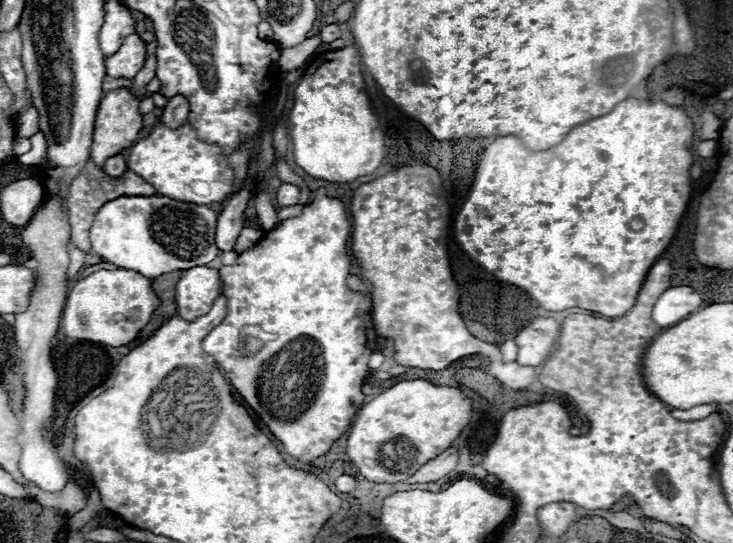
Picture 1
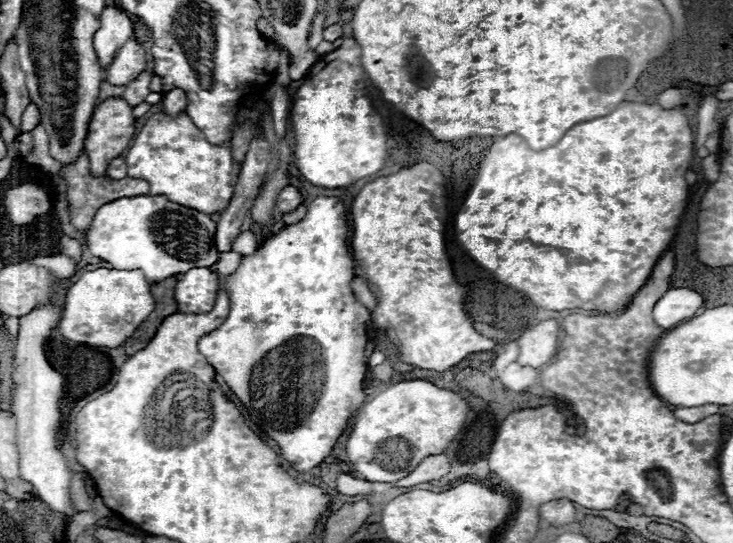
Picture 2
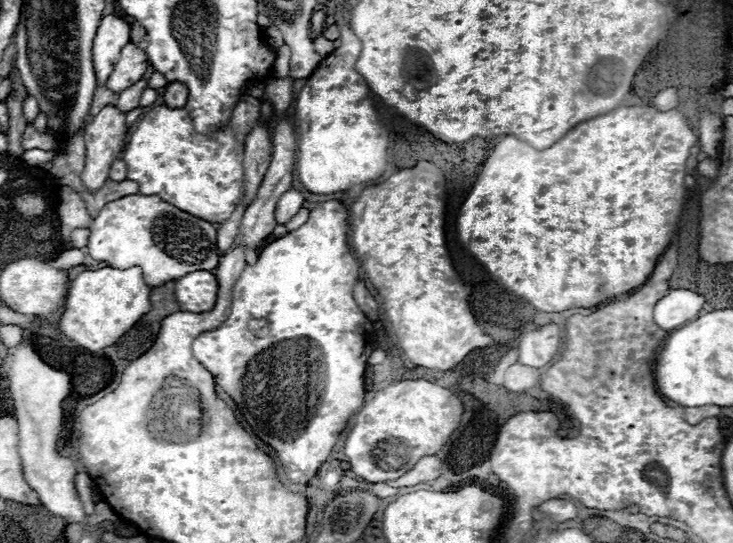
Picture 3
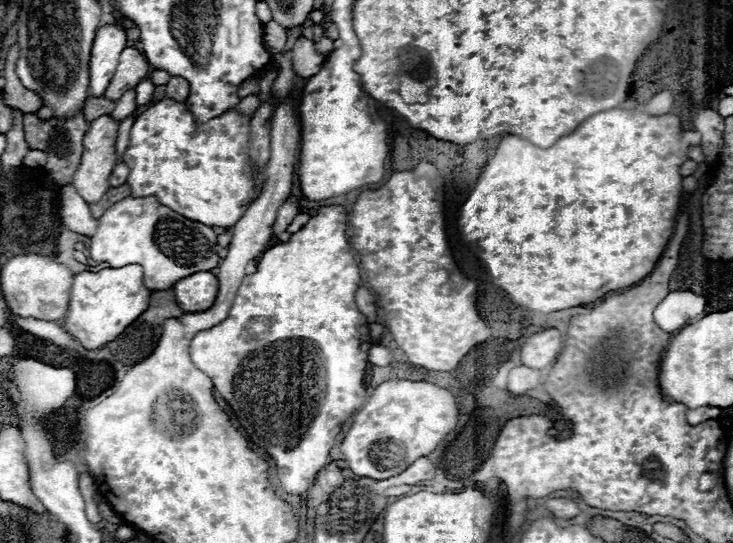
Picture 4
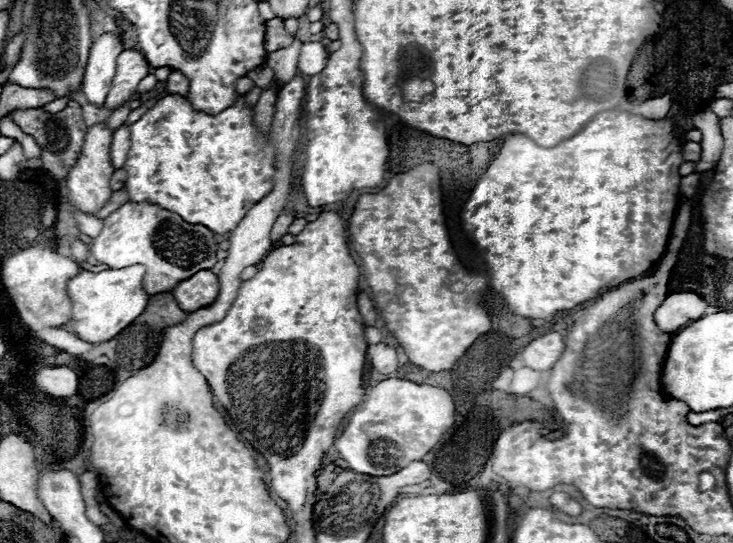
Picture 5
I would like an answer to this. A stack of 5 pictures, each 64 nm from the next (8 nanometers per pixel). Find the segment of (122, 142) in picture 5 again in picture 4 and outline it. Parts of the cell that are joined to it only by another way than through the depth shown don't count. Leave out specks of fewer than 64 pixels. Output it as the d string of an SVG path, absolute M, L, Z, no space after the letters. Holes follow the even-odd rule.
M128 116L128 118L122 120L120 126L118 126L118 136L116 136L116 158L118 158L118 162L122 160L122 154L124 154L126 148L128 148L132 124L134 124L134 116Z

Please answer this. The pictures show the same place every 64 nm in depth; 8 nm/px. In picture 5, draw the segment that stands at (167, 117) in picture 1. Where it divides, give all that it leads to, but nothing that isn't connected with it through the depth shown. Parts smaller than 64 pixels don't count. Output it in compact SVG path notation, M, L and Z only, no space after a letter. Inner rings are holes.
M172 72L168 76L168 80L166 80L166 88L172 94L178 94L178 96L186 96L188 94L188 84L190 84L190 80L182 72Z

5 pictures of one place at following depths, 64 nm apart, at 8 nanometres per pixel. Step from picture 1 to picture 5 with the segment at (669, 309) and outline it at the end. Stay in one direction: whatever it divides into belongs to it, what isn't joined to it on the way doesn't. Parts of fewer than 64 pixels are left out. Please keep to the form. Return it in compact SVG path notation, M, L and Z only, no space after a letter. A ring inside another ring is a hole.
M672 292L654 312L654 320L662 332L678 332L688 322L706 316L706 300L692 292Z

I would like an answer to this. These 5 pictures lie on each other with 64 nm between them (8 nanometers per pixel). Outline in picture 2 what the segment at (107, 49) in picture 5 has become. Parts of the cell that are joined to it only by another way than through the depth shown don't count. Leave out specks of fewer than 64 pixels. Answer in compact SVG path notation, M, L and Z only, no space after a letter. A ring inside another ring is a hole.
M106 8L100 18L100 30L94 34L94 50L98 56L98 64L106 70L120 48L132 38L132 22L118 8Z

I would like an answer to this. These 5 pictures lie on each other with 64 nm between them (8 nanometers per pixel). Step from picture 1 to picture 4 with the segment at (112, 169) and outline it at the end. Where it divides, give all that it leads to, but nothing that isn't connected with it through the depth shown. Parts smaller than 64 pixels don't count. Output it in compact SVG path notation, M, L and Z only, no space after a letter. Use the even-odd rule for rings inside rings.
M120 162L120 164L114 166L114 170L112 170L112 174L110 174L110 186L118 188L118 186L126 184L126 178L128 178L128 168L126 168L124 162Z

